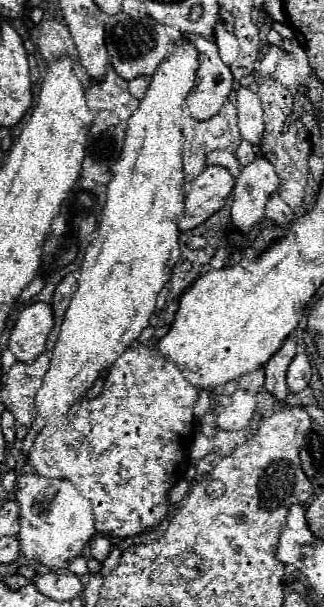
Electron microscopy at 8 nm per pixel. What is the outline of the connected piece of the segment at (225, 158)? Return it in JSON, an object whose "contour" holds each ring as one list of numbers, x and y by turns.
{"contour":[[212,151,206,155,206,165,222,165,222,167,228,167,234,175,238,173,238,163,236,159,232,157,230,151]]}

